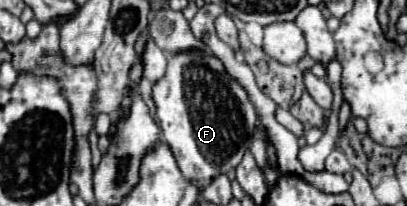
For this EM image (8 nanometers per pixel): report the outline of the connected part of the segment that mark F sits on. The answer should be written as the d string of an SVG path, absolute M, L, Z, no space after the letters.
M187 51L169 57L167 73L153 85L153 101L163 131L163 141L171 147L185 179L203 189L213 177L235 169L247 141L257 125L257 113L247 91L225 71L223 63L207 51Z

